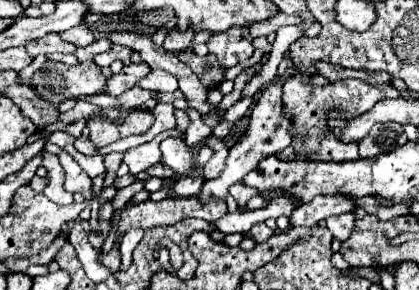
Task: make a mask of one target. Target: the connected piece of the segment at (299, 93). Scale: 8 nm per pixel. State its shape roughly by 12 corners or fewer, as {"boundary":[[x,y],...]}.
{"boundary":[[295,71],[283,83],[291,147],[311,161],[329,119],[355,119],[393,85],[347,79],[311,85]]}

